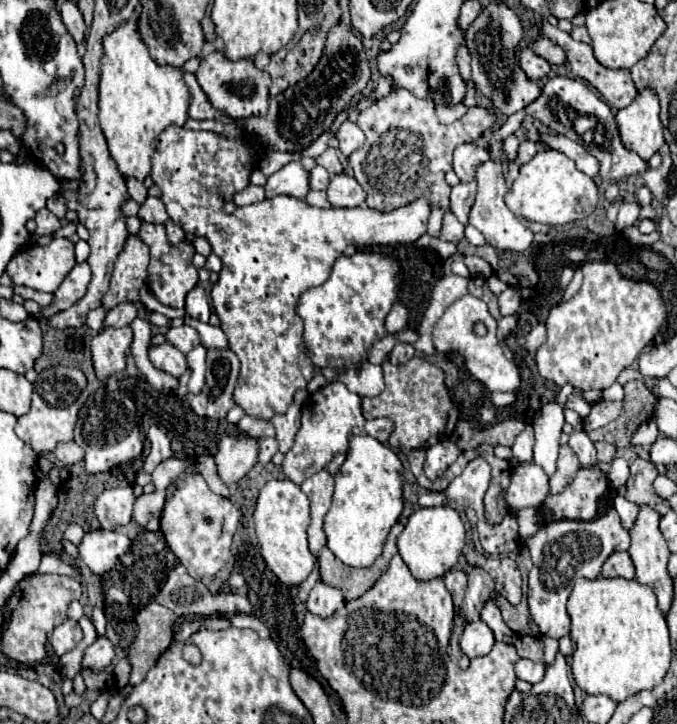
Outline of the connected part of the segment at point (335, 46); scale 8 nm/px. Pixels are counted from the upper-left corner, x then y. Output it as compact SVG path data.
M340 21L332 31L334 33L328 35L326 53L322 55L316 71L308 79L288 87L288 91L284 91L276 97L270 97L270 111L266 117L244 119L246 131L250 135L256 135L268 149L274 149L274 151L302 151L302 149L306 149L322 131L326 131L330 127L336 113L354 105L354 99L358 99L360 93L366 89L366 85L370 81L370 67L368 67L368 59L366 59L366 53L364 53L360 39L352 33L352 27L346 21Z

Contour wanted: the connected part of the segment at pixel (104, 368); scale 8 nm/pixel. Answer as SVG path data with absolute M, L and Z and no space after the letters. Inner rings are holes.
M130 327L102 329L92 339L92 363L96 377L106 383L108 377L126 367L126 351L132 343Z

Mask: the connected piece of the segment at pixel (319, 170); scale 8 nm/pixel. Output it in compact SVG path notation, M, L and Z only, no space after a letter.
M316 165L312 171L310 171L310 187L316 189L316 191L324 191L330 183L330 177L328 177L328 171L320 165Z

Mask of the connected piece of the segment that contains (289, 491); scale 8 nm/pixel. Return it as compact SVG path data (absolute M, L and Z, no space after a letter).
M272 479L268 481L256 499L254 509L254 531L258 537L260 553L268 563L270 571L284 583L284 585L300 585L314 567L314 555L308 551L308 509L310 501L302 493L300 485L292 483L290 479Z

